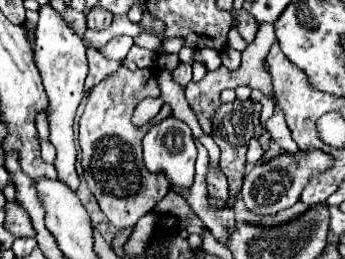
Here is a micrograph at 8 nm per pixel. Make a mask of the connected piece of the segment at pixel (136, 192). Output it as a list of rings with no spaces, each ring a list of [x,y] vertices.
[[[115,72],[93,86],[85,112],[79,120],[79,146],[83,152],[81,166],[89,190],[97,198],[101,212],[115,228],[131,228],[137,220],[153,210],[153,206],[169,192],[169,182],[161,174],[151,174],[143,164],[141,140],[151,128],[135,128],[131,124],[133,108],[143,98],[159,98],[155,82],[157,72]]]

